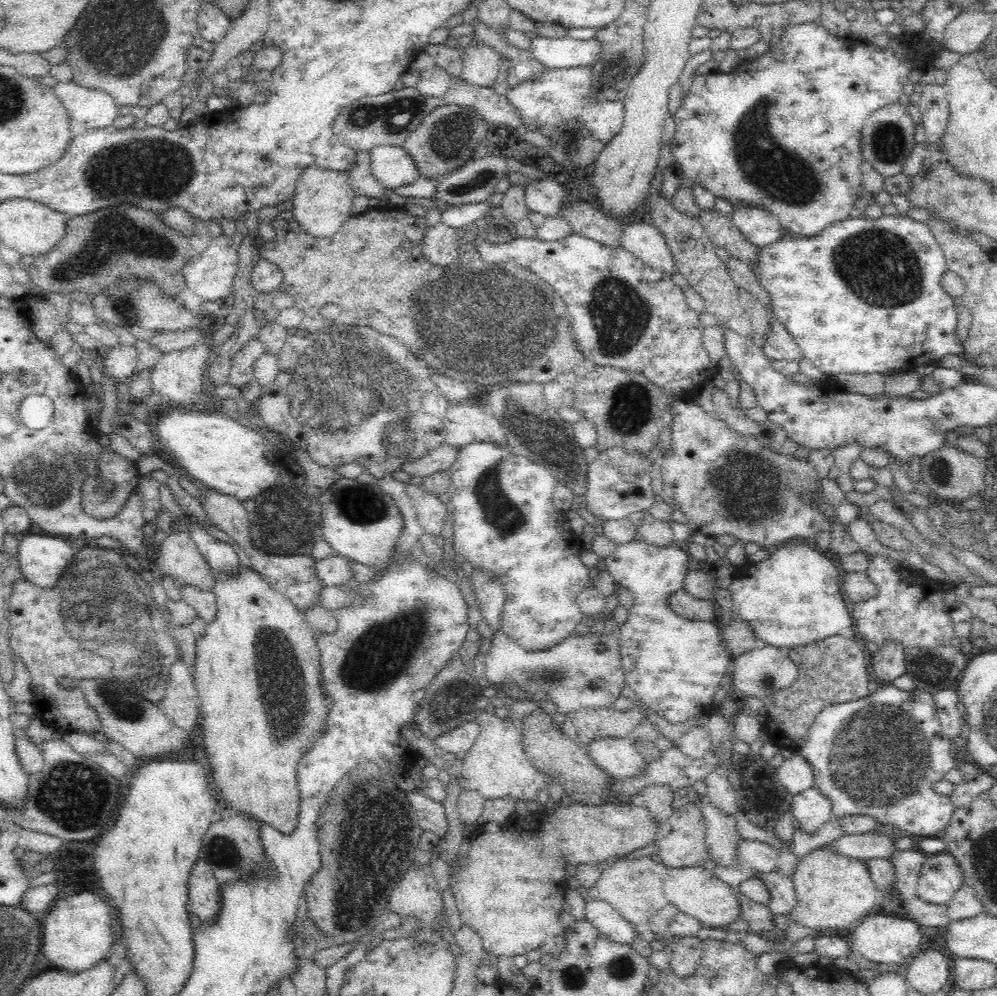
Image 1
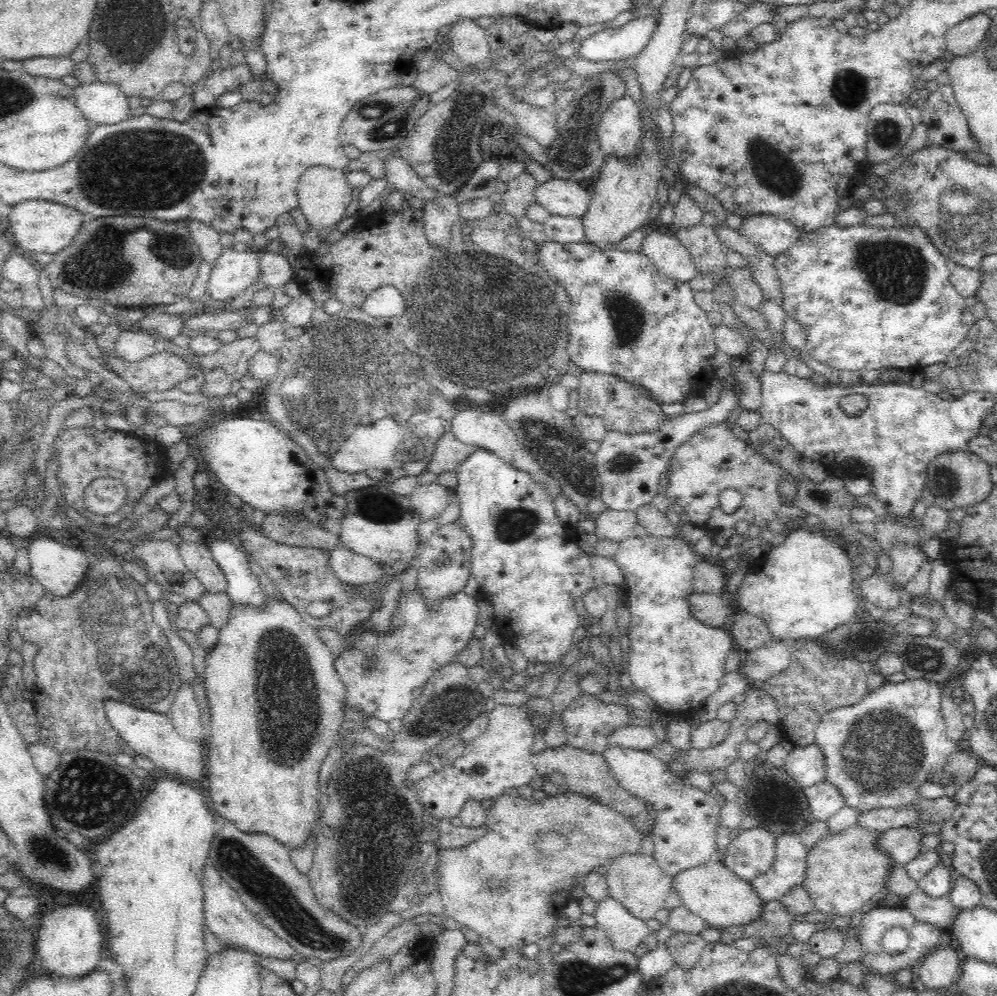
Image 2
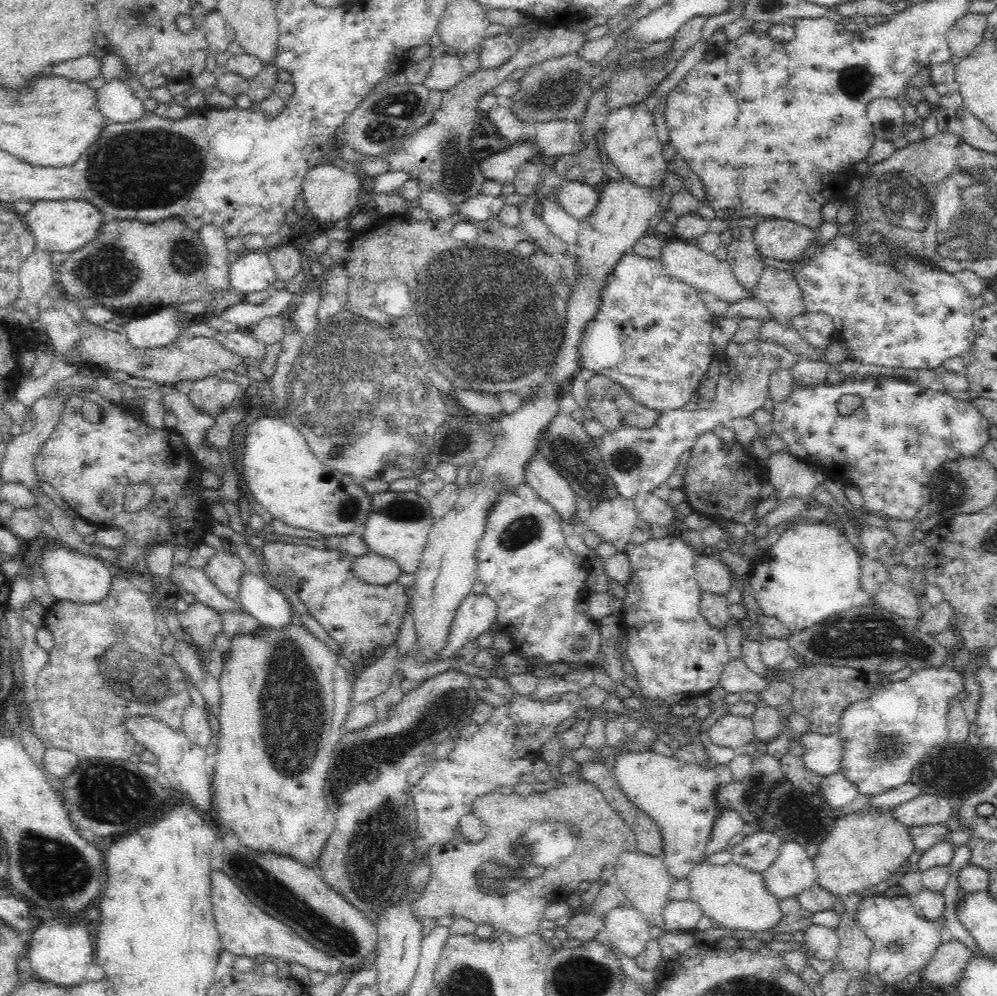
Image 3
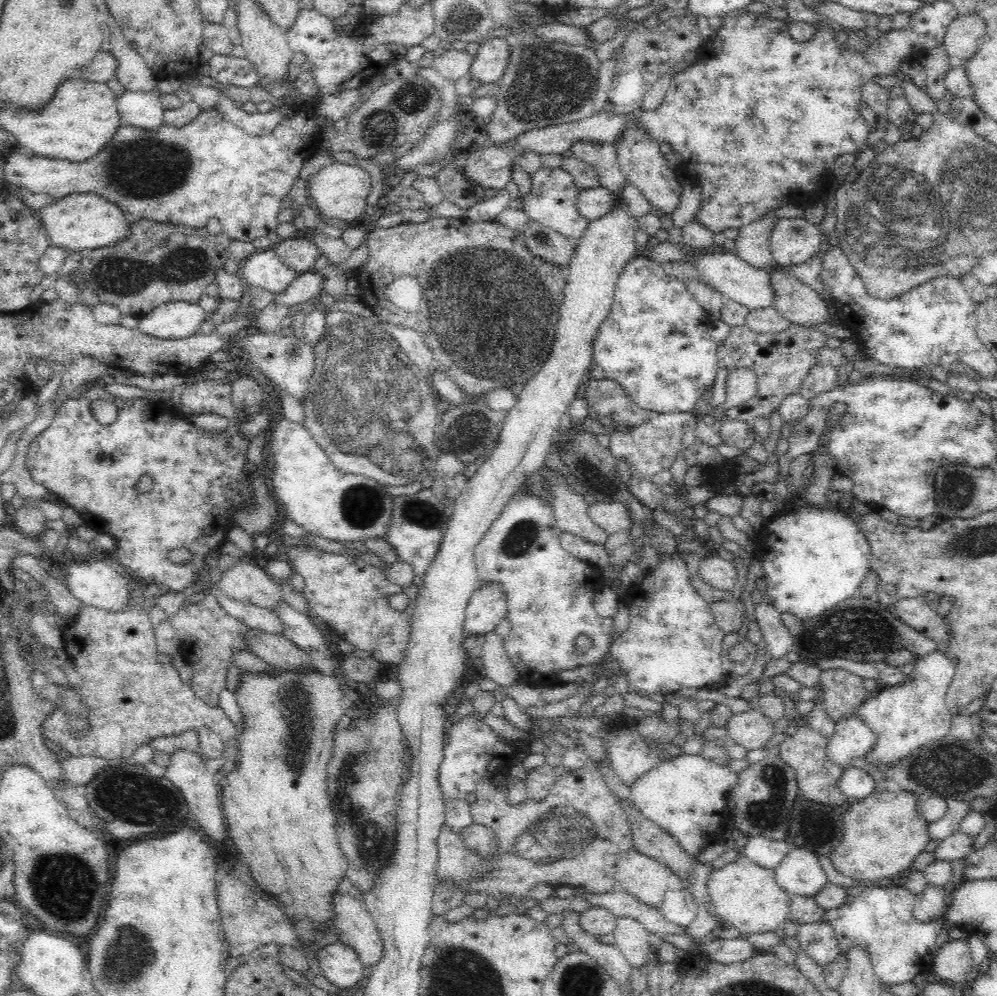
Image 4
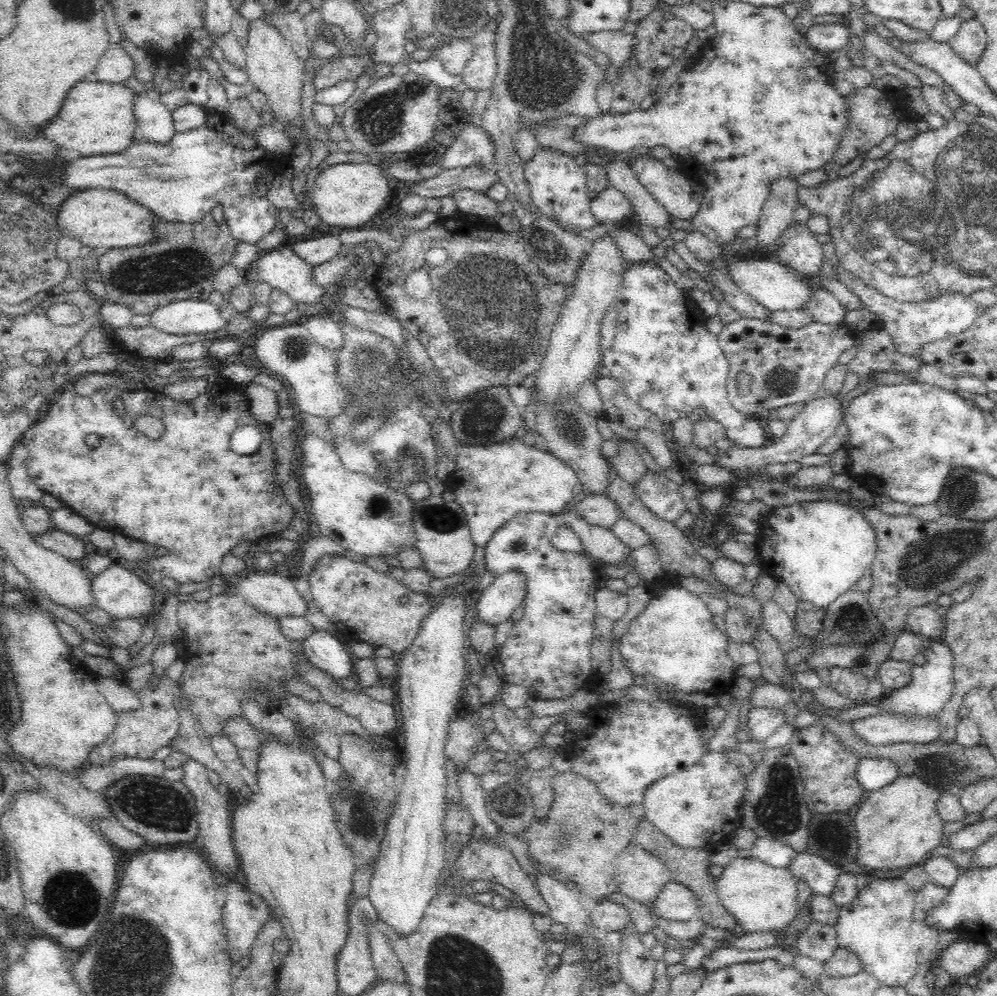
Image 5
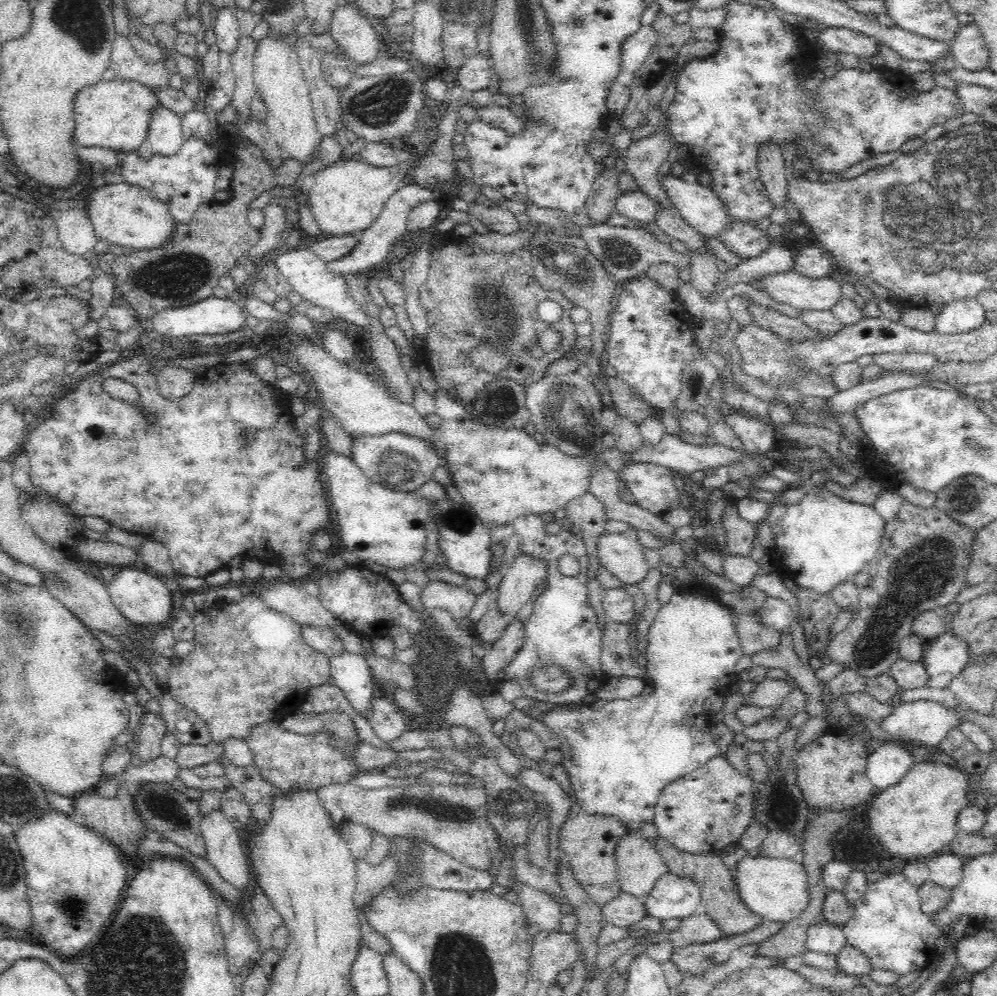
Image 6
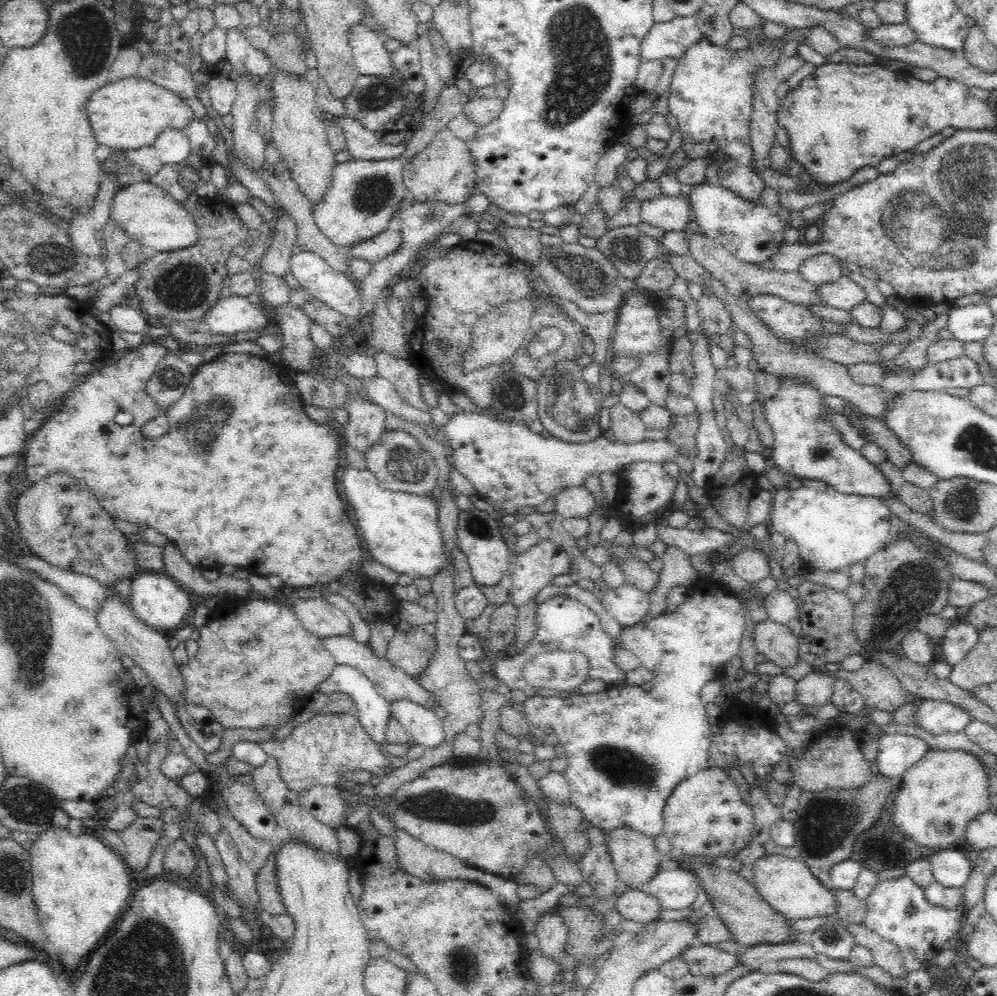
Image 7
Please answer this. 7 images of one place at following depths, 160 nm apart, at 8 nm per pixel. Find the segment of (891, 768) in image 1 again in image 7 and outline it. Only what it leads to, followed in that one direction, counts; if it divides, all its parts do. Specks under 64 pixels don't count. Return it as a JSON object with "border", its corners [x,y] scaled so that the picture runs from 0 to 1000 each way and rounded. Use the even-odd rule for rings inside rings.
{"border":[[[965,623],[951,631],[948,639],[938,646],[940,655],[945,655],[947,661],[945,666],[951,666],[951,669],[957,671],[968,662],[968,659],[977,653],[982,643],[982,636],[977,629]]]}

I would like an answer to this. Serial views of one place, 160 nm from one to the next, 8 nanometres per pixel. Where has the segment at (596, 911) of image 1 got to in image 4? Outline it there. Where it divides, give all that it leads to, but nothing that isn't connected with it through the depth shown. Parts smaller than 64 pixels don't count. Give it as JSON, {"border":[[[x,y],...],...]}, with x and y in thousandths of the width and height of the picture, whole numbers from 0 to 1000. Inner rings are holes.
{"border":[[[630,917],[618,921],[614,939],[615,949],[622,954],[632,970],[644,970],[648,966],[648,956],[653,952],[652,937],[637,922]]]}

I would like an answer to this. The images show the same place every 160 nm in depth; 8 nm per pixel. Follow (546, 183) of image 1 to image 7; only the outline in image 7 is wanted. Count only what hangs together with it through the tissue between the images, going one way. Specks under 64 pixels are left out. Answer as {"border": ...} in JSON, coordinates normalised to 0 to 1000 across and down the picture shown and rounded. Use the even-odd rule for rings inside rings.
{"border":[[[691,187],[685,188],[678,197],[662,196],[660,199],[642,201],[643,224],[668,232],[686,232],[694,217],[688,193]]]}

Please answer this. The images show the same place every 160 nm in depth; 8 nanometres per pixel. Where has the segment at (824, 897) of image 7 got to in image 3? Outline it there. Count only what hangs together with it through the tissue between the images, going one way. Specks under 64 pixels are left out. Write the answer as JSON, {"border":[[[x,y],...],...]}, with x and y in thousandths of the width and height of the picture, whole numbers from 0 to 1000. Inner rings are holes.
{"border":[[[706,863],[690,876],[687,886],[691,888],[690,903],[700,907],[705,920],[710,920],[722,931],[762,936],[778,930],[778,926],[784,920],[780,912],[780,903],[768,893],[764,879],[750,874],[734,864],[726,868],[717,868]]]}

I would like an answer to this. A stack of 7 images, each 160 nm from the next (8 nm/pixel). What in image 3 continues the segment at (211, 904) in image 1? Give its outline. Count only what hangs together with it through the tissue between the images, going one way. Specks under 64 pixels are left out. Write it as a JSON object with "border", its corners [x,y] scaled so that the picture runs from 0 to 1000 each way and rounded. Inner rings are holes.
{"border":[[[215,872],[211,876],[211,894],[215,929],[219,935],[219,942],[223,952],[237,960],[265,959],[283,963],[288,967],[304,968],[312,975],[323,974],[328,978],[335,978],[344,968],[335,961],[313,951],[311,947],[297,940],[289,929],[267,919],[265,915],[252,907],[252,904],[233,886],[231,881],[223,874]]]}

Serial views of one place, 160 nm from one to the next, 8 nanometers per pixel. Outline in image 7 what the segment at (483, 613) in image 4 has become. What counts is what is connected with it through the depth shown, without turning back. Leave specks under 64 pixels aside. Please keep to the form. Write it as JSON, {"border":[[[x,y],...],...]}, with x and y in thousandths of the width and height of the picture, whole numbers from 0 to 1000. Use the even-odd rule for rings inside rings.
{"border":[[[542,540],[539,547],[518,558],[518,567],[512,574],[512,606],[526,609],[538,596],[561,577],[567,576],[573,568],[570,555],[551,540]]]}

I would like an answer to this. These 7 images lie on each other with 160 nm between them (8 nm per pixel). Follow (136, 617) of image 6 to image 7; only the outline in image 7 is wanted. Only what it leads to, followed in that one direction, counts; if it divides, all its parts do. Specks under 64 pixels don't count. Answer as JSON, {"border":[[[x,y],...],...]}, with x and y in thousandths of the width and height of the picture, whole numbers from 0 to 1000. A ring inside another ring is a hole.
{"border":[[[143,573],[132,580],[130,598],[123,601],[130,608],[132,614],[148,630],[161,633],[163,636],[174,637],[185,618],[191,614],[192,603],[189,596],[180,590],[177,582],[170,578],[158,577],[156,574]]]}

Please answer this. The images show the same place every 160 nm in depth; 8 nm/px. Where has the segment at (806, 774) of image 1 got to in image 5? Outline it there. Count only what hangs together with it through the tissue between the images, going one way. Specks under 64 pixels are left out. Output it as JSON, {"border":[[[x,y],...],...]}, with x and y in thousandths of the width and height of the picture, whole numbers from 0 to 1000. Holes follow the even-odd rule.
{"border":[[[883,717],[856,723],[853,730],[873,748],[894,748],[902,745],[935,745],[942,741],[944,729],[942,724],[934,721],[910,721]]]}

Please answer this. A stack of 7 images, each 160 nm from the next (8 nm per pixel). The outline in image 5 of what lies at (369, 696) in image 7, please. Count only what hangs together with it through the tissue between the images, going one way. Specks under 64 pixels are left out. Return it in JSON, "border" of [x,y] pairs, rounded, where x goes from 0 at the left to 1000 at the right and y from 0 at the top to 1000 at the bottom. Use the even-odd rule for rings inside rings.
{"border":[[[316,632],[309,642],[301,644],[301,651],[315,669],[332,677],[335,681],[355,679],[353,675],[353,659],[346,653],[344,646],[334,638],[321,632]]]}

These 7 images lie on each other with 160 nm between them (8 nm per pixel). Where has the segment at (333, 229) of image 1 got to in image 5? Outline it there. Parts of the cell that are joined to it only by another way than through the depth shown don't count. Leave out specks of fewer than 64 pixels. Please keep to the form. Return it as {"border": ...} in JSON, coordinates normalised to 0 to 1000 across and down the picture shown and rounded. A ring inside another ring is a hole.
{"border":[[[335,165],[321,171],[312,189],[311,205],[322,219],[322,224],[341,230],[365,228],[367,223],[385,207],[390,195],[388,176],[377,167],[371,165]]]}

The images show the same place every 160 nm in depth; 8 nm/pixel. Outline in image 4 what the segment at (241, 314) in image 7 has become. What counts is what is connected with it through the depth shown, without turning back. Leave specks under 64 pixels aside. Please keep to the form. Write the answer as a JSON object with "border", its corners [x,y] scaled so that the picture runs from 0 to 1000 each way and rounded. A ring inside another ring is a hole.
{"border":[[[169,302],[148,312],[138,321],[138,332],[164,341],[189,339],[199,333],[207,314],[198,304]]]}

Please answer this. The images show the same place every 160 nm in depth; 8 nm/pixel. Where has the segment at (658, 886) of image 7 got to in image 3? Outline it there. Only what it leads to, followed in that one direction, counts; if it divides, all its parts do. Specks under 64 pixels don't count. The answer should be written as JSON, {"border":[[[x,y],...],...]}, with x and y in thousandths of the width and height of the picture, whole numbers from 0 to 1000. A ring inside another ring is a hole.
{"border":[[[692,903],[672,905],[665,914],[666,933],[694,936],[704,920],[700,907]]]}

